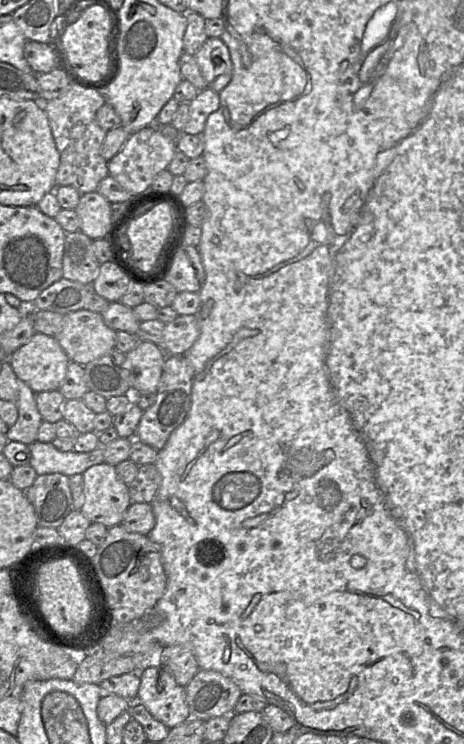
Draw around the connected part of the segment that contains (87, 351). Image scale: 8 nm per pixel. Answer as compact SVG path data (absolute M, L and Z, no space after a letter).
M83 308L65 314L61 331L52 337L59 342L71 362L86 365L115 349L116 332L105 324L101 313Z

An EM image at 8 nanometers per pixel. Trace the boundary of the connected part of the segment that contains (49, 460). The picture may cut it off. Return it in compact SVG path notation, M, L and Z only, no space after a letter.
M35 441L29 448L29 464L37 475L61 473L70 477L105 462L103 446L100 445L90 452L59 451L51 442Z

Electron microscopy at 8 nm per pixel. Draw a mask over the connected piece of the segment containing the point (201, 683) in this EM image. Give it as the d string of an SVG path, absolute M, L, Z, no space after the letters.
M199 669L186 686L190 716L204 721L234 713L242 694L234 681L215 670Z

